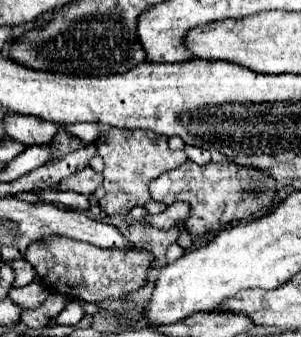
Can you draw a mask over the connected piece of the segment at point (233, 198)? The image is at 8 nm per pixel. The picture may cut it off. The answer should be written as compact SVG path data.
M186 161L182 167L162 173L156 181L152 181L150 195L154 201L168 205L174 201L190 203L190 217L184 225L194 235L202 235L208 231L220 231L232 221L248 221L272 211L276 181L258 169L240 169L228 163L196 165L192 161Z

